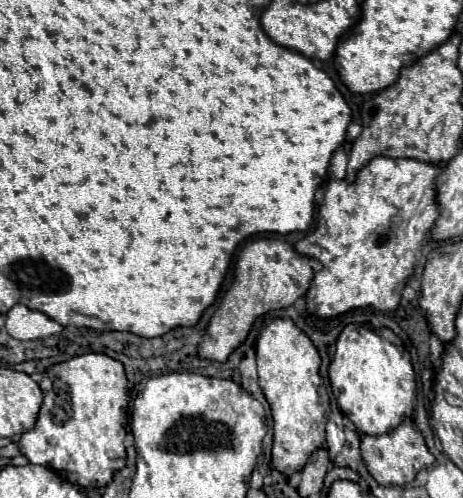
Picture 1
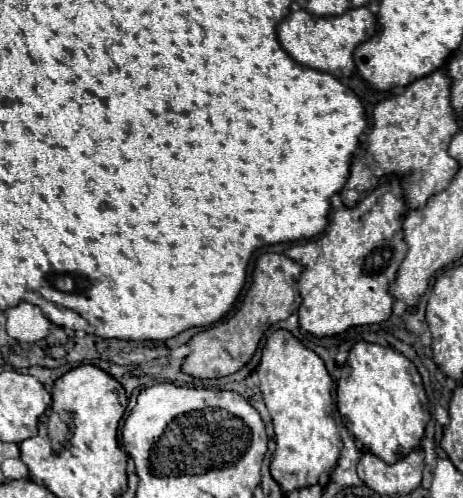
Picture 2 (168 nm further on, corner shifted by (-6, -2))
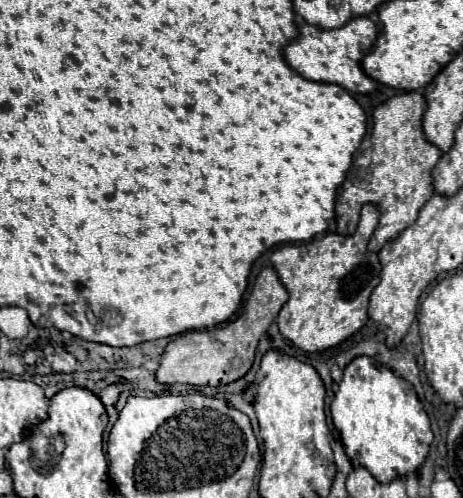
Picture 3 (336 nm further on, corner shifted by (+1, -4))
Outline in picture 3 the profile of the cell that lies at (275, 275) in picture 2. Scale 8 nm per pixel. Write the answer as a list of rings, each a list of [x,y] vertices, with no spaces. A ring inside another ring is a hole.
[[[269,266],[263,268],[263,272],[257,276],[255,286],[247,298],[247,306],[243,310],[243,316],[237,316],[233,324],[225,324],[219,330],[195,330],[185,332],[171,340],[165,346],[165,352],[161,354],[161,364],[155,372],[155,380],[161,384],[189,384],[189,386],[223,386],[231,384],[247,374],[247,370],[253,366],[255,350],[259,344],[259,338],[267,332],[275,316],[279,314],[281,306],[287,302],[287,290],[279,282],[277,272]]]

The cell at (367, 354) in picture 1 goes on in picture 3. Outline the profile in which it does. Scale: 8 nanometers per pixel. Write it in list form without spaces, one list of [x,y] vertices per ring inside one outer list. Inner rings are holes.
[[[359,356],[347,368],[343,370],[343,380],[339,384],[339,390],[331,402],[331,418],[335,428],[341,434],[341,442],[345,448],[345,454],[351,462],[357,462],[365,470],[369,470],[377,482],[391,482],[393,478],[403,478],[407,474],[413,474],[421,468],[421,464],[427,458],[429,446],[433,442],[433,432],[429,424],[429,416],[425,414],[421,402],[417,400],[417,394],[409,382],[399,378],[393,370],[387,366],[377,364],[377,360],[369,356]]]

